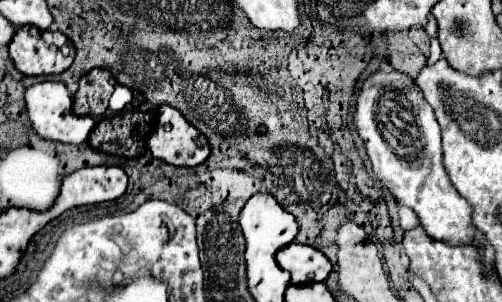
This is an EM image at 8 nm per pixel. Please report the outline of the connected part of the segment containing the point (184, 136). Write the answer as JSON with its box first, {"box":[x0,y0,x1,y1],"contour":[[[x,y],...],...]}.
{"box":[149,107,211,167],"contour":[[[173,107],[159,109],[157,127],[149,139],[153,157],[175,167],[197,167],[211,155],[209,141]]]}

